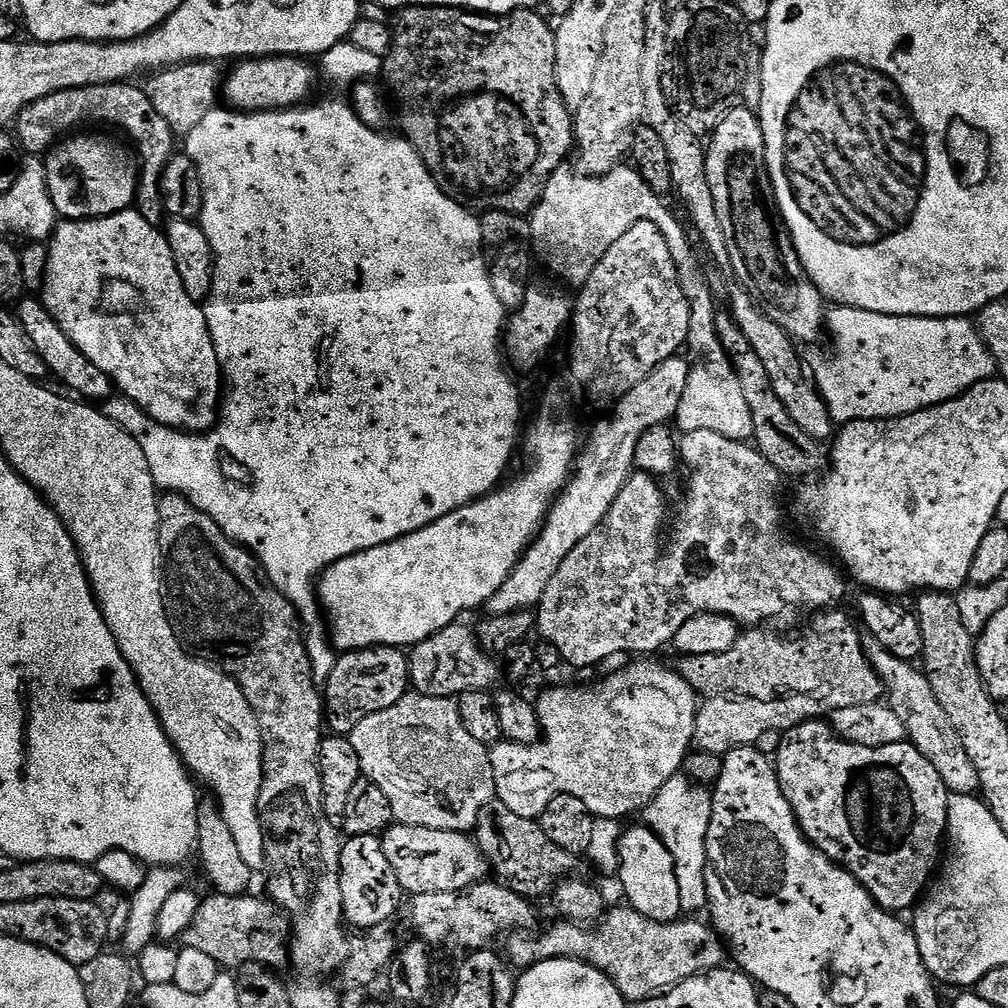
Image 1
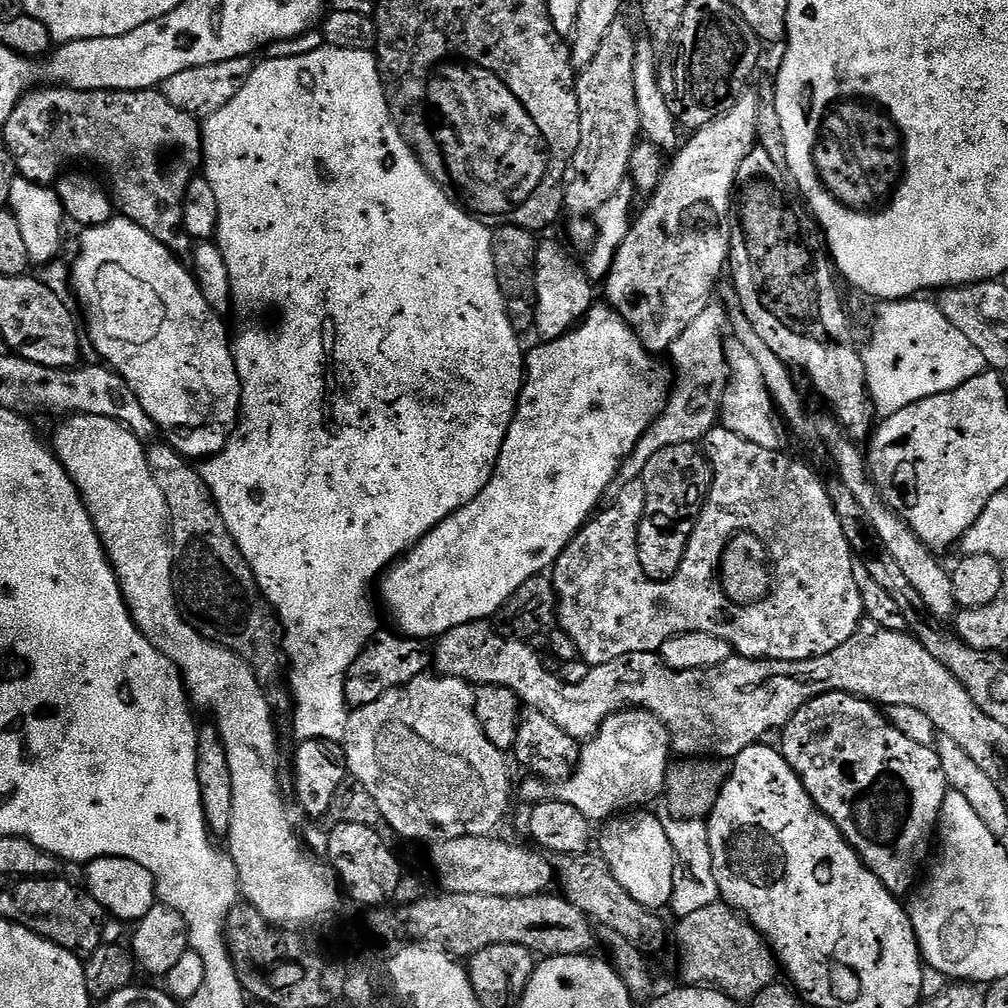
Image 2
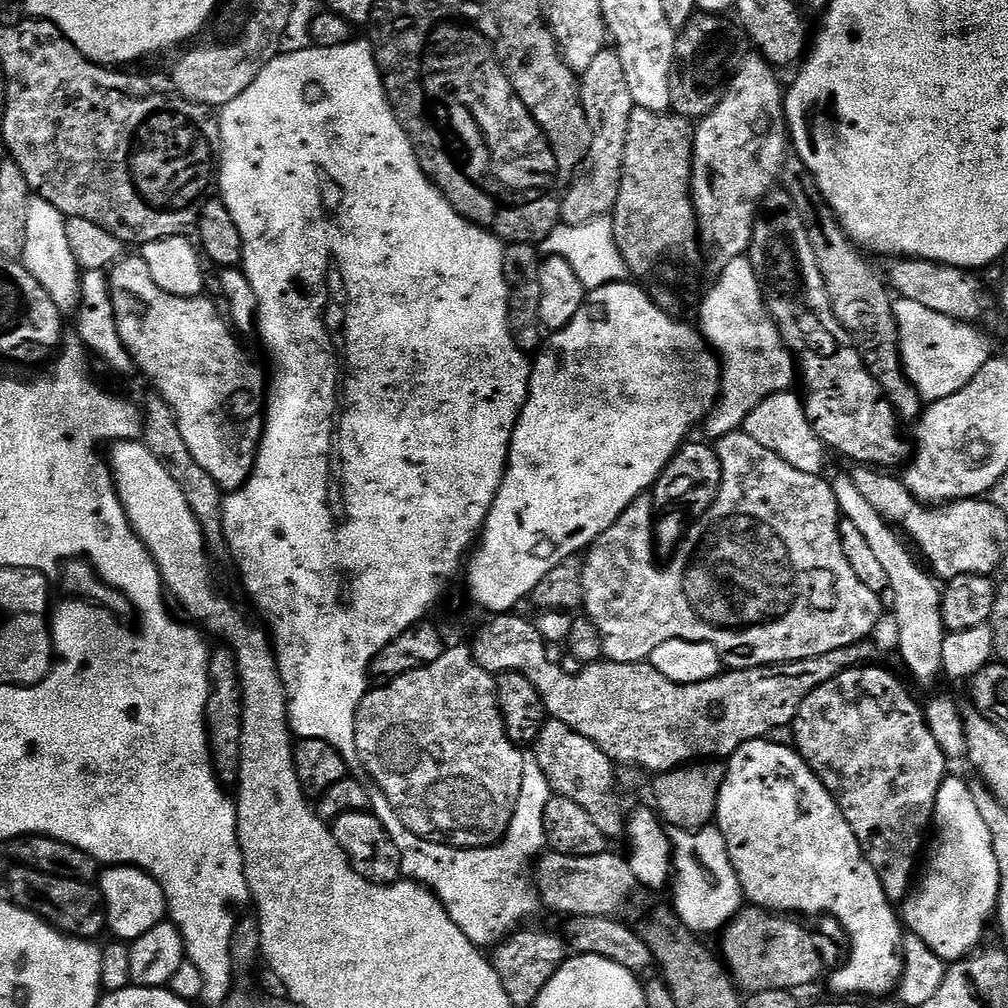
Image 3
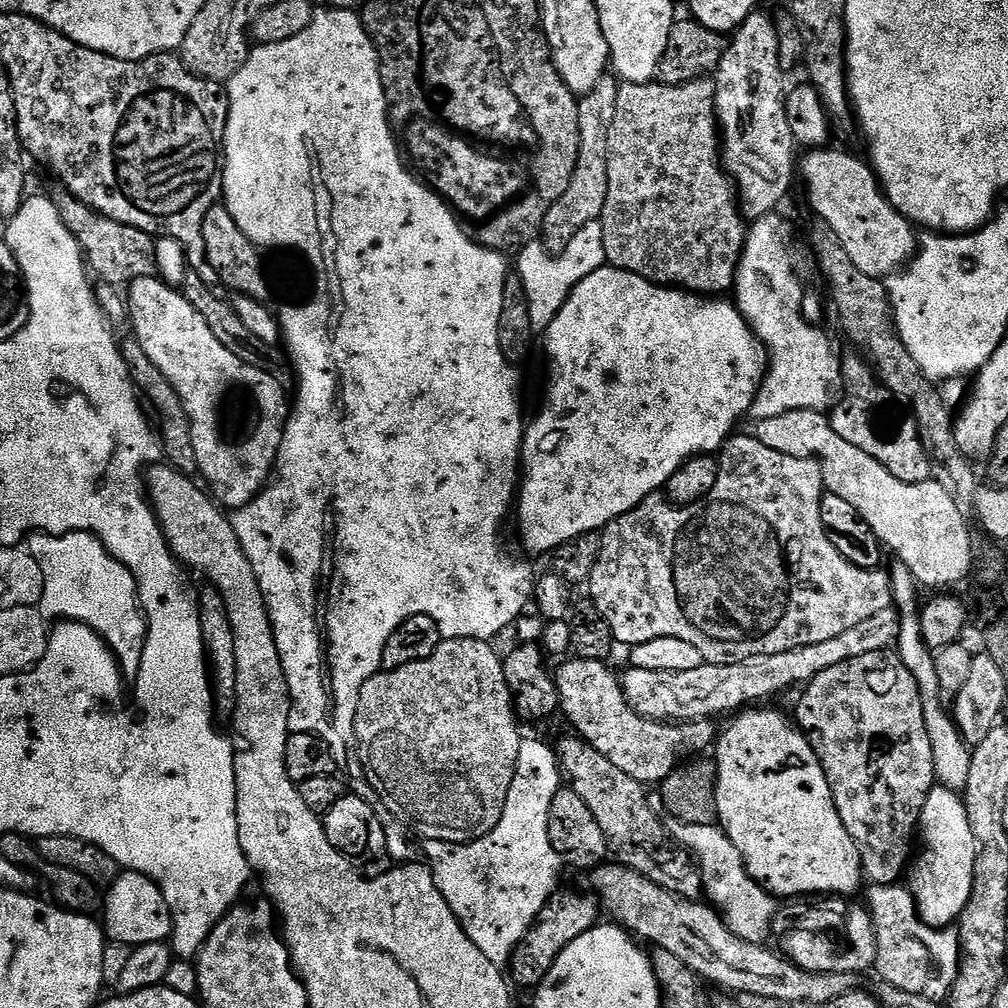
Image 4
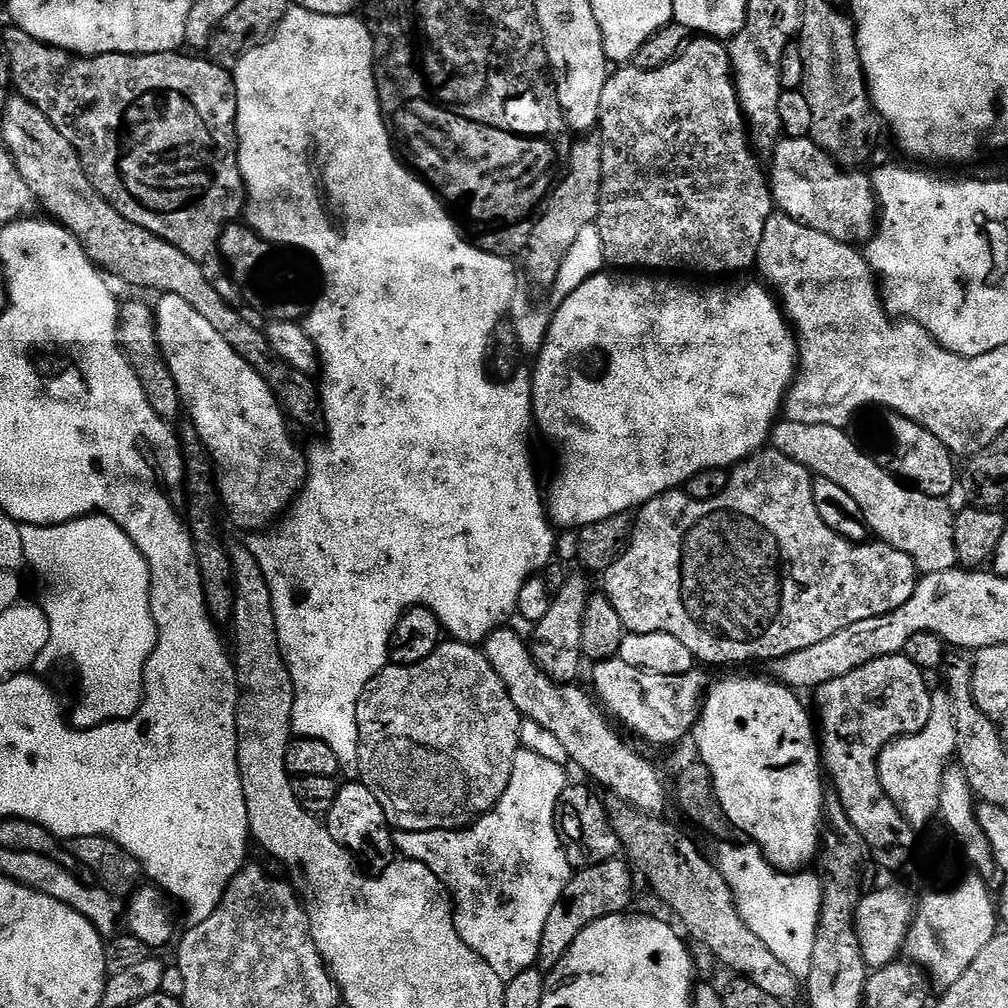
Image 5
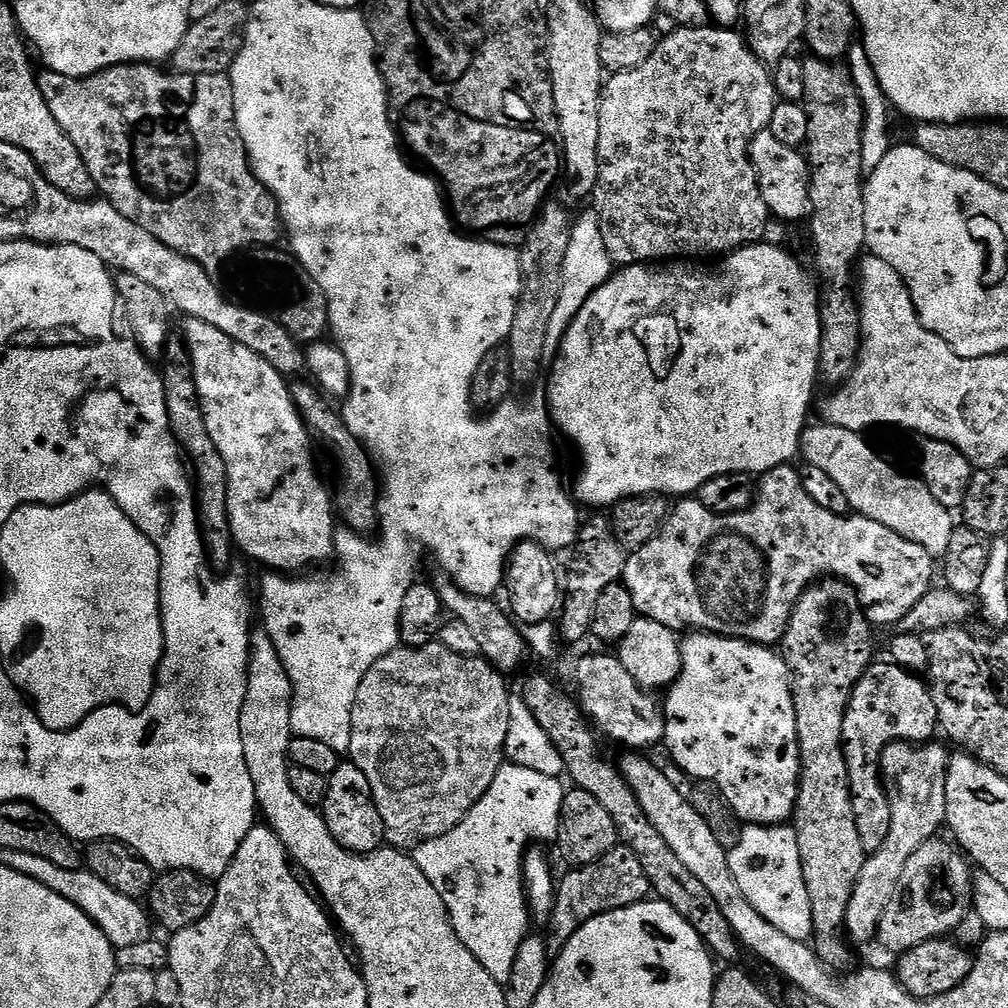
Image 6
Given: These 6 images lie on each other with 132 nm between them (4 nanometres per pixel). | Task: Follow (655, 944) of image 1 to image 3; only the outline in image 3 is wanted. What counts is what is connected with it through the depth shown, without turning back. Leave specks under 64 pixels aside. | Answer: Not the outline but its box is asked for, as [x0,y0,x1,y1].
[719,906,824,994]

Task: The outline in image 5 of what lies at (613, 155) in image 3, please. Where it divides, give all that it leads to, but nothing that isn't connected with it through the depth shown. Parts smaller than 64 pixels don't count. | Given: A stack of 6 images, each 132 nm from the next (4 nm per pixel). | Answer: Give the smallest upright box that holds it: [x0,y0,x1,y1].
[522,134,602,290]

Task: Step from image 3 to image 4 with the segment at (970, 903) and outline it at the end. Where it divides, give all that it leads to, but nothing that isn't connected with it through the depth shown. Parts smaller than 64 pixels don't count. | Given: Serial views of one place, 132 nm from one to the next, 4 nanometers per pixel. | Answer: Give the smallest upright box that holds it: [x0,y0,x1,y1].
[910,786,976,929]

